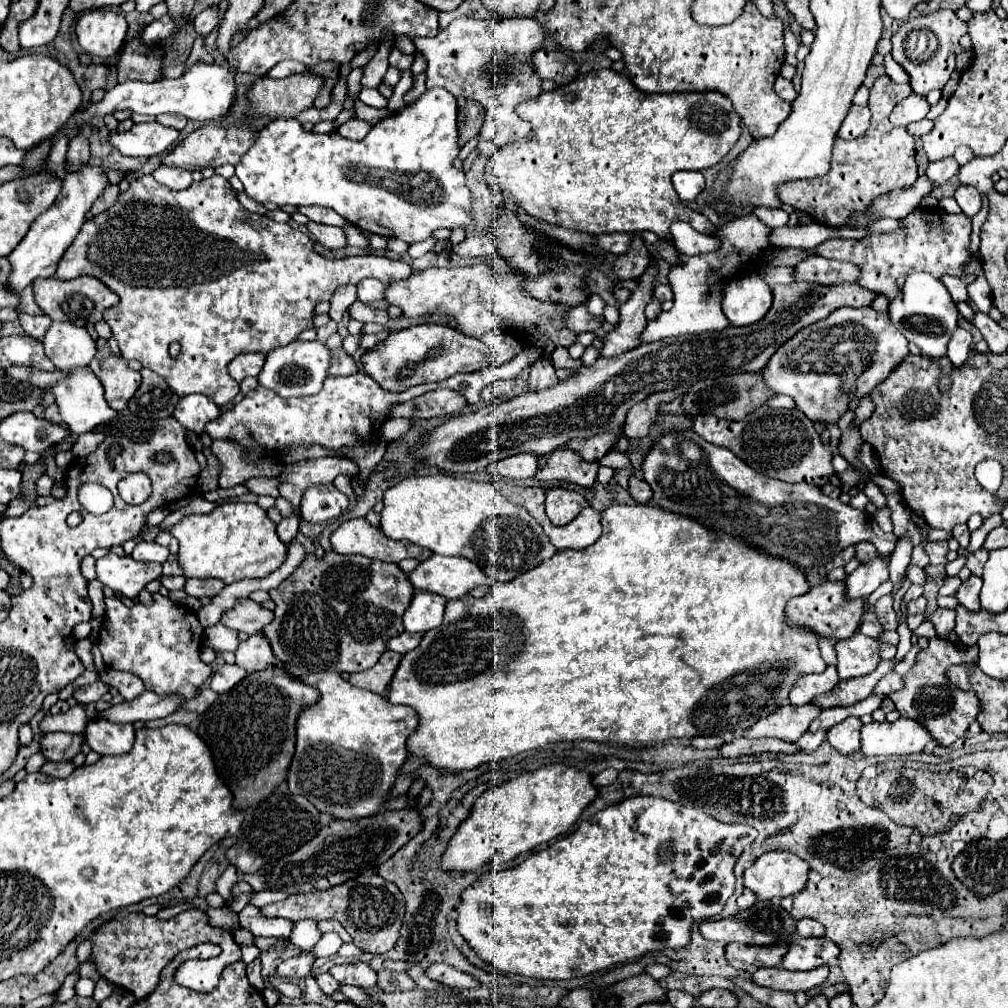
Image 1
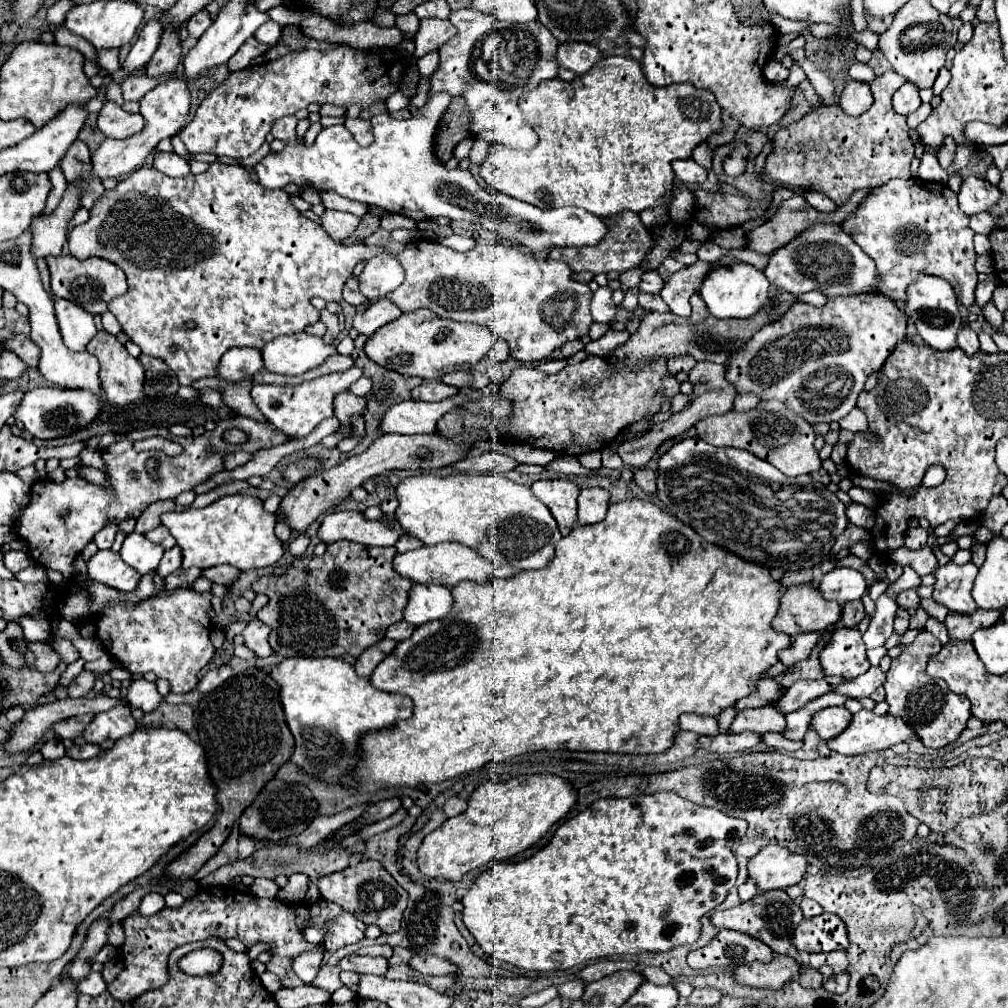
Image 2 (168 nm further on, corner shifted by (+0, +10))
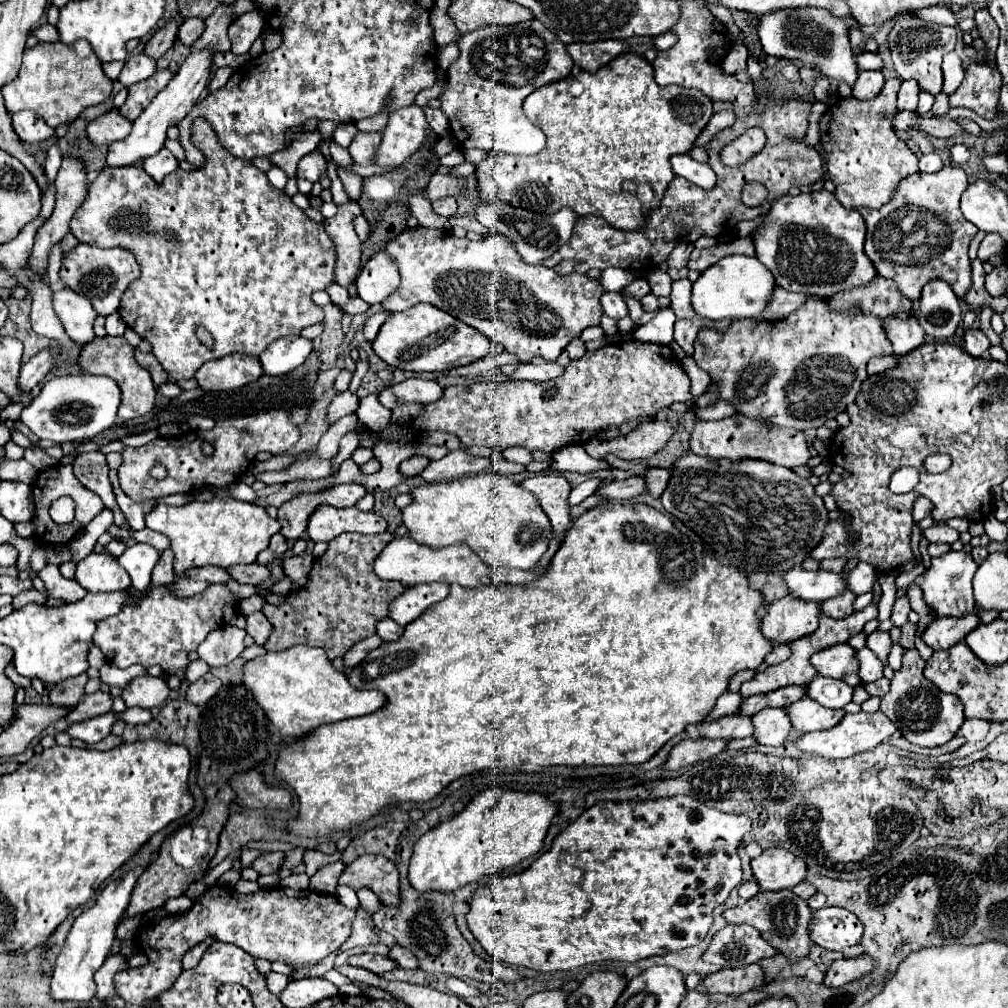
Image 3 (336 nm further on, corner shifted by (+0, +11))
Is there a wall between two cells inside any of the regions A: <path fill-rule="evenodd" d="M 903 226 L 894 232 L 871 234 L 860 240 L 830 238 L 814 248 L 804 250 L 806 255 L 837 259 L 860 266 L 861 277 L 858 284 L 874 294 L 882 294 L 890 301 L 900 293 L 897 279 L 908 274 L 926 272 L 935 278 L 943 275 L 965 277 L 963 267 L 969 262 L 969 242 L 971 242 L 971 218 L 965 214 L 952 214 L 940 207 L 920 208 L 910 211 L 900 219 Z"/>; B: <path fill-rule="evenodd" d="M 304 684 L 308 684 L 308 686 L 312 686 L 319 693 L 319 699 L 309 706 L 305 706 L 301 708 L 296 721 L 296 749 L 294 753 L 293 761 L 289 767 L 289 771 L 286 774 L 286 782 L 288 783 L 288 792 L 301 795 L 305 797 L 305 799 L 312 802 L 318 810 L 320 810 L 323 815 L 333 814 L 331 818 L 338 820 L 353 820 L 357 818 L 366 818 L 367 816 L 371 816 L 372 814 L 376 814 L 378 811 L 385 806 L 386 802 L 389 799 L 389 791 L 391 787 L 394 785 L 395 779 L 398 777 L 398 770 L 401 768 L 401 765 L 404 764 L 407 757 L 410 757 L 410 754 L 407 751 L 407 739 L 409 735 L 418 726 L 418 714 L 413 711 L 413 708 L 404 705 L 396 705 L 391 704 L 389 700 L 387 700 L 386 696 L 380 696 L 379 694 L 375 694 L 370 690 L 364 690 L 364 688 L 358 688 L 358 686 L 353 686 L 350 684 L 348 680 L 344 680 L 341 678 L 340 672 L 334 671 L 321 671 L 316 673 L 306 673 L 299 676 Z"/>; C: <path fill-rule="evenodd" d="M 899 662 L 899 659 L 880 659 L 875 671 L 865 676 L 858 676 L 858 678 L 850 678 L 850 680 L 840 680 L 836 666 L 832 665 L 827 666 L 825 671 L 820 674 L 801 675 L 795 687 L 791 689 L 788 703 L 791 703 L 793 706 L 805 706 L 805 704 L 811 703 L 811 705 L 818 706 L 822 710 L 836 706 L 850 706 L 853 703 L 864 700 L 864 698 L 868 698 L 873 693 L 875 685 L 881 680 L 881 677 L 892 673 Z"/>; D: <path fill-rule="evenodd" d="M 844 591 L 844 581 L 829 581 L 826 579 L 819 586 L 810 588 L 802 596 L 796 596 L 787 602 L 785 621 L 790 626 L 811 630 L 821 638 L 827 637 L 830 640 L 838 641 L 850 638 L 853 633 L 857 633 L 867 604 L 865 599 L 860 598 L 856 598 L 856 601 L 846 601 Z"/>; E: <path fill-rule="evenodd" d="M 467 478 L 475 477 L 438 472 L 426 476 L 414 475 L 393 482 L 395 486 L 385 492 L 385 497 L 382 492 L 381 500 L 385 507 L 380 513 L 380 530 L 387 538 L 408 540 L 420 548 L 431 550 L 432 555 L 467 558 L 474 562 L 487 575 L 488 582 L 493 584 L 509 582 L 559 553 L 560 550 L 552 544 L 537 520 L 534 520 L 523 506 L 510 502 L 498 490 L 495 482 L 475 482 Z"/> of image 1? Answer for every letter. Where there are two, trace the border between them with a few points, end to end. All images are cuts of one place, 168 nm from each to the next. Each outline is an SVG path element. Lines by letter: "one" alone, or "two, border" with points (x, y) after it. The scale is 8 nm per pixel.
A: one
B: one
C: two, border (840, 680), (829, 691), (815, 695), (810, 702)
D: one
E: one

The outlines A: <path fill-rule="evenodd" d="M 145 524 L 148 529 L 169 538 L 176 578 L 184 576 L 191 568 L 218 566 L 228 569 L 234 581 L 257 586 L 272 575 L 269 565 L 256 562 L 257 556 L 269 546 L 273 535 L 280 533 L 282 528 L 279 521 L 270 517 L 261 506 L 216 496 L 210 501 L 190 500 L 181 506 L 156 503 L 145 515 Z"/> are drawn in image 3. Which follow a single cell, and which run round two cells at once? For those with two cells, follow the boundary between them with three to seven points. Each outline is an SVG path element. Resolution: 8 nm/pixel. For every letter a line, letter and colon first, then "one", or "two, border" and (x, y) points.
A: two, border (256, 562), (240, 563), (227, 568)

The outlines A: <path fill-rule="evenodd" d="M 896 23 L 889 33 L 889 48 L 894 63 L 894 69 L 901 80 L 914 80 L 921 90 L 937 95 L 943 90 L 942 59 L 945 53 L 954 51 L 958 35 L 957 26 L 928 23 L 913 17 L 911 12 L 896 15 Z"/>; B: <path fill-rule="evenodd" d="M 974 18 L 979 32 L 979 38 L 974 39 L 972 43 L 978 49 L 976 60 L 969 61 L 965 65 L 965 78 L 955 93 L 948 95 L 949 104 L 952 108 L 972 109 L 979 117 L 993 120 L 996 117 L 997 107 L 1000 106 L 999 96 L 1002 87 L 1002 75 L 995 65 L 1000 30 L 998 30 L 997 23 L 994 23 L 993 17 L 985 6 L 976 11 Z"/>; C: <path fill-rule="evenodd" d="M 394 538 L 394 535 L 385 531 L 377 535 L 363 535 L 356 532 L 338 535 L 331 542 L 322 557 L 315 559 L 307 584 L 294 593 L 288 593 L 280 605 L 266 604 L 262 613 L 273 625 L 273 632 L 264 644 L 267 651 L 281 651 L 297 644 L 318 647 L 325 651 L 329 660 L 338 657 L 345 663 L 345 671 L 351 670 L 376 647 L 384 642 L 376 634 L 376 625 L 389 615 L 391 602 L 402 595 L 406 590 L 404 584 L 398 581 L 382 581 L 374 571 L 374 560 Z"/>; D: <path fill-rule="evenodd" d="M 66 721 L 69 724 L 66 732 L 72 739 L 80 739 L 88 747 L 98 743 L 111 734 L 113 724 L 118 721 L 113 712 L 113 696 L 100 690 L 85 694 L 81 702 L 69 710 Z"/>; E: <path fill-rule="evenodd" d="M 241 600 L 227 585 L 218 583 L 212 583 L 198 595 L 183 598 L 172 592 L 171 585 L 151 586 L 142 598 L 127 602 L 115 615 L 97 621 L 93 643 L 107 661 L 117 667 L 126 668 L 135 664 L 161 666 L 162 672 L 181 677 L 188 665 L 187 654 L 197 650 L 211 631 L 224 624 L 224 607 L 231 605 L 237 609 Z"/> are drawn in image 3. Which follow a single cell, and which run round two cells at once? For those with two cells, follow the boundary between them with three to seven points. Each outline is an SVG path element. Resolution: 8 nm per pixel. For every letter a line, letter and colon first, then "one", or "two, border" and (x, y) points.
A: one
B: two, border (978, 39), (986, 48), (988, 62), (994, 65)
C: two, border (375, 634), (359, 640), (342, 658)
D: two, border (112, 712), (105, 712), (69, 724)
E: one

